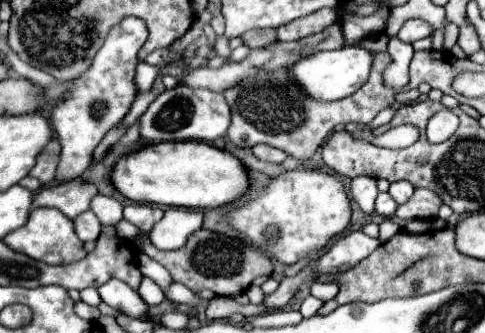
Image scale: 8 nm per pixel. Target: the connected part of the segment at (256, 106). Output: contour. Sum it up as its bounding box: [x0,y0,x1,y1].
[224,53,396,159]

